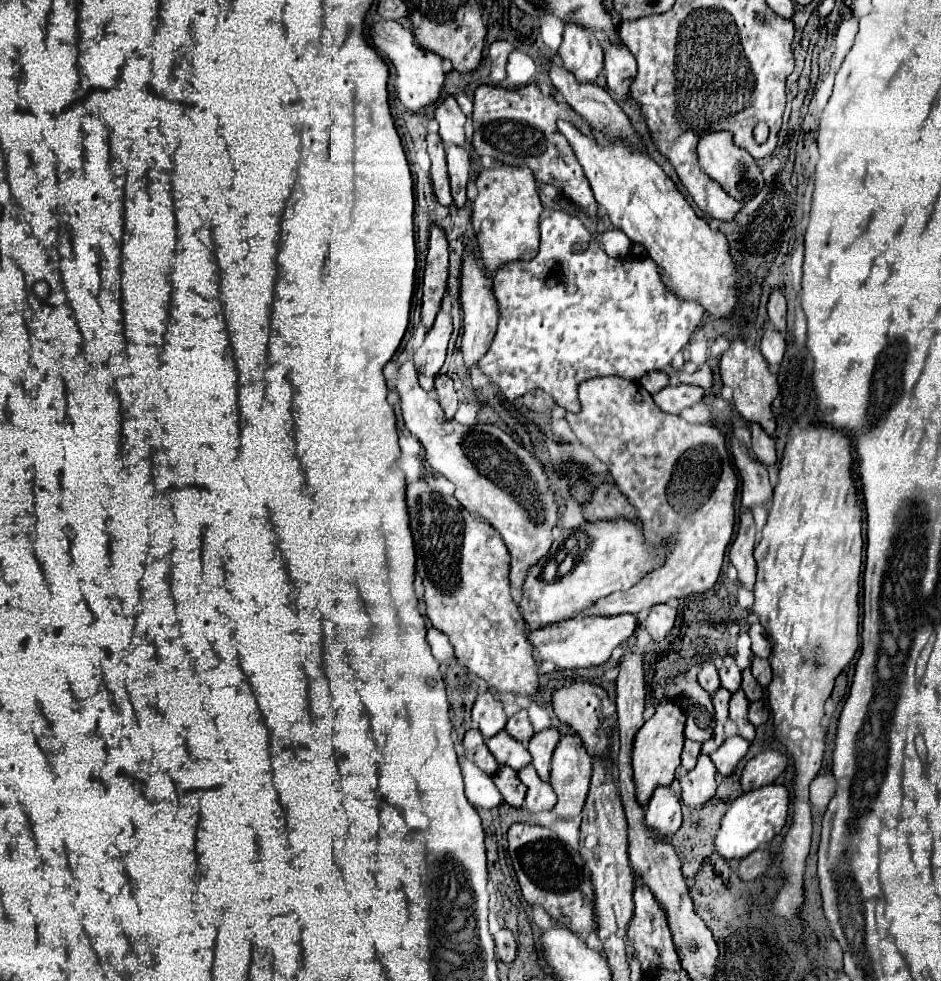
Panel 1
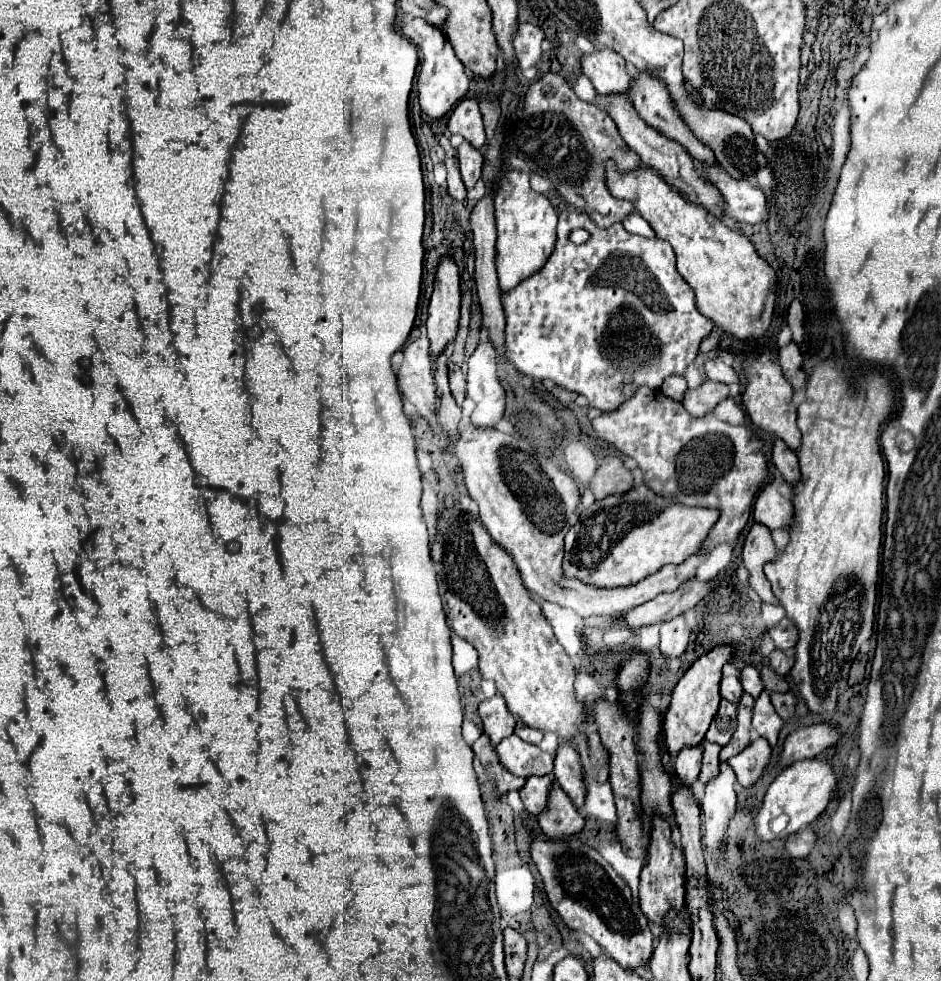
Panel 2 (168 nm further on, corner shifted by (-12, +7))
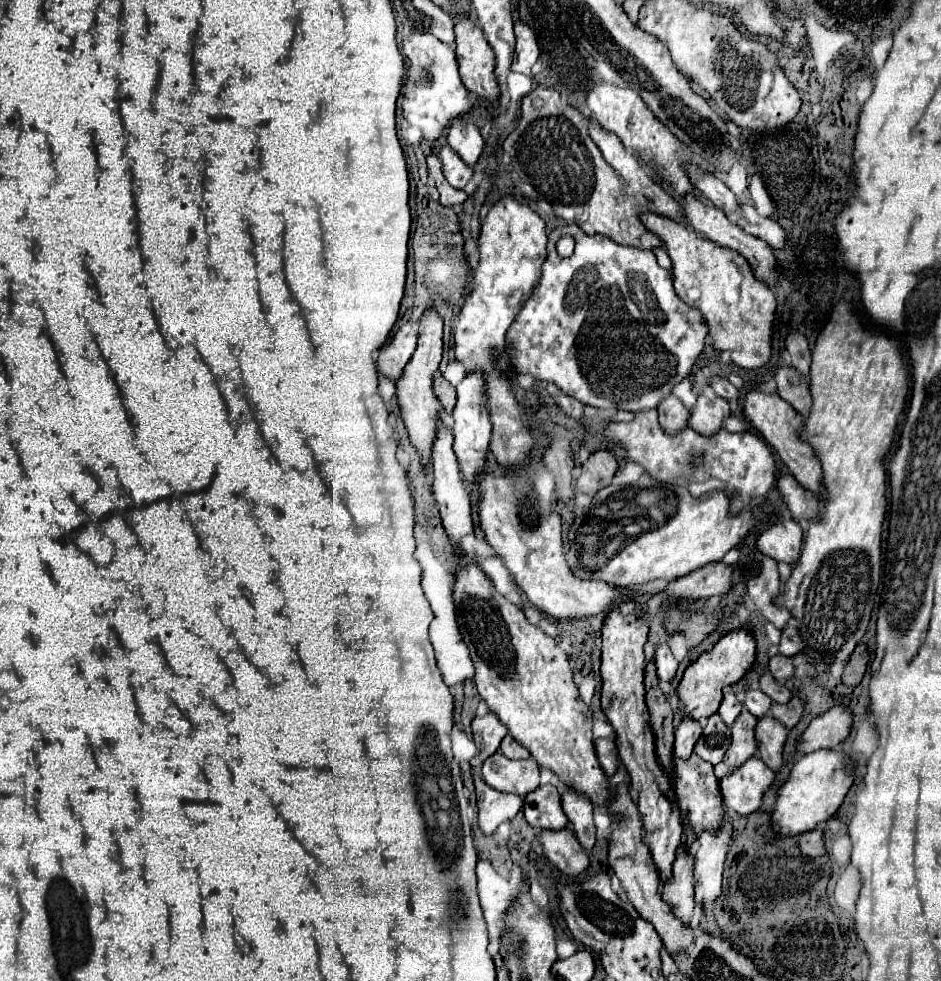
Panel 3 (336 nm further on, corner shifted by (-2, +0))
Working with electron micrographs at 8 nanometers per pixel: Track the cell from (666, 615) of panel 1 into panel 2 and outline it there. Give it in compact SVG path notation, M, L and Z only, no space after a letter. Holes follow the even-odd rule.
M685 615L675 617L673 621L661 623L661 653L667 657L679 657L689 643L689 629L685 623Z

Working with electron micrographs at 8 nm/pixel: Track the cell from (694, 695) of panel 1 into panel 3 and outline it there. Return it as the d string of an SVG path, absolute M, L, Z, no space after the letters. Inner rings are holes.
M713 714L707 720L707 726L703 728L699 742L695 744L695 754L711 764L719 764L729 748L729 742L731 742L729 728L723 724L719 714Z

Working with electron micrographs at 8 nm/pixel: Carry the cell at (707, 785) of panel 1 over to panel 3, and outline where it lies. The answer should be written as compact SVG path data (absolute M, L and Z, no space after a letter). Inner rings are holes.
M725 822L717 834L703 832L699 836L699 850L695 854L695 902L707 904L721 896L721 874L731 840L731 824Z

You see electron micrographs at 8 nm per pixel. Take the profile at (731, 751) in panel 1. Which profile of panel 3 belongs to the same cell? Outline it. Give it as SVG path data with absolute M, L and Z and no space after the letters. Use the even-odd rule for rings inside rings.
M753 756L741 768L731 772L721 780L723 802L727 810L733 810L739 816L749 816L761 808L763 794L771 788L775 772Z

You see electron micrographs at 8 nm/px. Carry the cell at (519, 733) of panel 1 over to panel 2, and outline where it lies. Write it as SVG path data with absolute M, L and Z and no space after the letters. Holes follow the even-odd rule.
M517 721L515 735L521 737L521 739L525 739L525 741L529 741L529 743L535 743L535 745L539 745L541 739L543 739L543 731L537 731L537 729L533 729L533 727L521 723L521 721Z

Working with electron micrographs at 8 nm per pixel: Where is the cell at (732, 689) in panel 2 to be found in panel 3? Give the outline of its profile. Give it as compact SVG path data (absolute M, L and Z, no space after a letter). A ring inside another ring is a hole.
M725 692L723 702L721 702L721 708L717 710L719 716L723 718L723 722L725 722L727 726L731 726L731 724L737 720L737 716L739 716L741 710L743 710L743 704L735 698L735 694L733 694L733 692Z

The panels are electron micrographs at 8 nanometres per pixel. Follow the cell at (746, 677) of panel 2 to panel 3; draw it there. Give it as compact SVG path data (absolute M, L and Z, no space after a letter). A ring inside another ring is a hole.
M747 690L747 700L745 700L745 708L755 716L755 718L763 718L769 714L771 708L771 698L767 698L761 690Z

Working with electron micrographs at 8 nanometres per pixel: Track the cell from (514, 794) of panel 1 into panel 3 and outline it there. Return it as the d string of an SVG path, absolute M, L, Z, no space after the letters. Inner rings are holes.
M539 786L535 792L527 794L523 814L531 826L563 830L569 828L569 818L561 808L561 796L555 786Z

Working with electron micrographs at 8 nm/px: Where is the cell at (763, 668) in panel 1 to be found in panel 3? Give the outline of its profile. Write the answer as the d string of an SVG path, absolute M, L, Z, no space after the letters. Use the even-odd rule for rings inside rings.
M777 654L769 660L769 672L775 676L775 680L787 680L793 676L795 666L793 666L793 658Z

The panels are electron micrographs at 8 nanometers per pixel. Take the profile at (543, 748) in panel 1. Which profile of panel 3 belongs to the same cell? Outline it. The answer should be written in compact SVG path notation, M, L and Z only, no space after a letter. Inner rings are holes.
M565 788L563 800L563 812L567 814L569 822L573 824L575 838L585 850L591 850L595 846L595 824L593 824L593 804L585 800L585 796Z

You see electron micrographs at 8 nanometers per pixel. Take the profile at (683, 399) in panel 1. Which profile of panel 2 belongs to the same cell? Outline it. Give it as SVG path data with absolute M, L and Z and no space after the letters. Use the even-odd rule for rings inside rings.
M705 381L697 389L687 389L683 397L683 407L693 415L693 417L703 417L709 411L715 409L715 405L729 395L729 389L725 383L713 383Z

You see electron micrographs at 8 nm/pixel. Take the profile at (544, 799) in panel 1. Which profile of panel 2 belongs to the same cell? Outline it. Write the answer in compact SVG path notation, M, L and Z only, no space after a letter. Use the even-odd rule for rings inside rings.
M553 783L547 807L543 813L537 815L537 821L547 837L565 837L579 833L585 823L573 801L569 801L569 795L559 787L559 783Z

